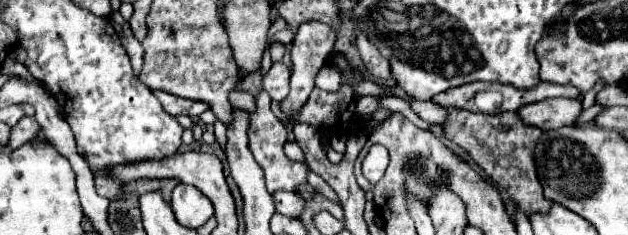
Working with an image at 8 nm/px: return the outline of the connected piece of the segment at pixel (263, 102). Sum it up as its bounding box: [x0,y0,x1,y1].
[248,90,310,195]

